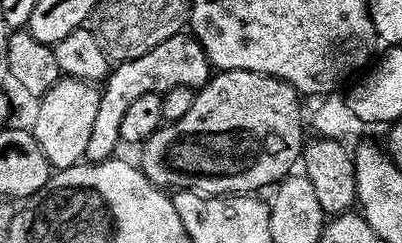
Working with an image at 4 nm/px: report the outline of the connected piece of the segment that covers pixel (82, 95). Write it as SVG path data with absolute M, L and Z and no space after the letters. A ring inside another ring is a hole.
M61 77L37 100L38 112L34 115L32 134L40 145L51 168L74 167L86 159L88 136L96 121L96 109L100 109L100 91L95 84L82 79Z

